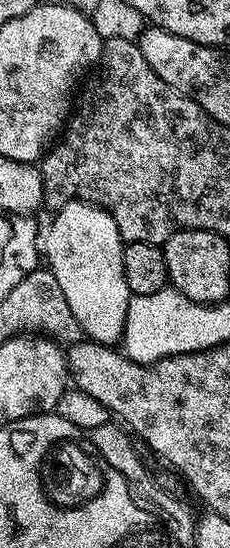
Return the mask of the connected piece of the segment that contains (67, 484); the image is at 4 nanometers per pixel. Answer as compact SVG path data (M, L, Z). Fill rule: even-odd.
M81 432L78 437L53 437L53 441L41 449L41 457L37 457L37 489L41 489L45 505L61 513L77 513L77 509L85 509L85 505L93 505L93 501L105 497L112 470L111 463L95 451L95 443L88 432Z

